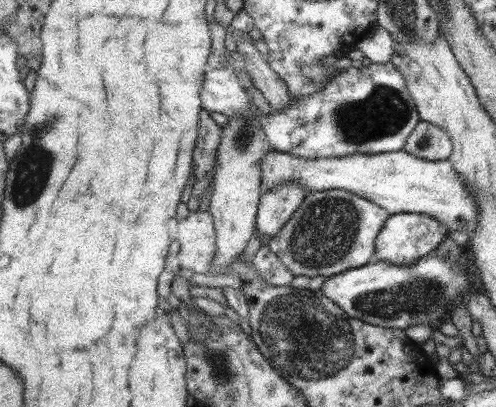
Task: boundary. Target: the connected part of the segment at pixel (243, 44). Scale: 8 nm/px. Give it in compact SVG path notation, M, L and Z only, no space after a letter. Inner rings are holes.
M243 37L237 38L236 48L237 52L245 58L245 70L251 76L254 87L261 92L270 108L275 111L283 111L285 107L289 107L291 95L285 86L285 81L271 70L265 57Z

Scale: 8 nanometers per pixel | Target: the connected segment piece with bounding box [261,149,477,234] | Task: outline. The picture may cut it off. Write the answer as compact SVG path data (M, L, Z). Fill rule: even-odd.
M404 149L381 154L351 154L344 157L303 159L269 150L261 157L261 193L277 184L297 182L305 192L345 190L360 195L369 202L387 210L389 215L399 213L425 214L436 219L451 233L466 230L469 234L477 228L477 202L469 195L469 186L452 168L449 160L433 161L410 155Z

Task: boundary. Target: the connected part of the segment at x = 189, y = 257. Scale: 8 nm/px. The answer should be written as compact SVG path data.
M195 211L180 221L176 259L180 268L206 274L215 255L215 230L209 211Z

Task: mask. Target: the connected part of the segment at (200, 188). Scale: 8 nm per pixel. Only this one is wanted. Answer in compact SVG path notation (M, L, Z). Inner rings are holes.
M205 109L199 111L198 120L199 134L193 146L193 174L190 175L188 194L199 202L212 180L212 164L222 128L213 122Z

